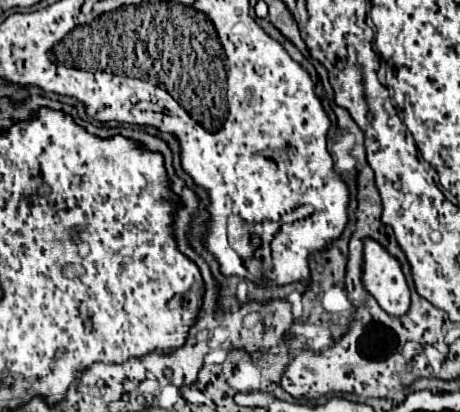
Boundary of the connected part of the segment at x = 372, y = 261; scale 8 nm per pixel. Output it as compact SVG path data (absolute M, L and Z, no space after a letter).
M365 239L363 283L389 315L405 315L409 309L409 287L399 261L389 255L377 241Z

